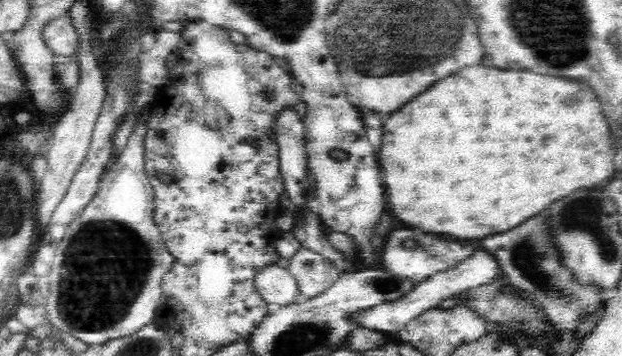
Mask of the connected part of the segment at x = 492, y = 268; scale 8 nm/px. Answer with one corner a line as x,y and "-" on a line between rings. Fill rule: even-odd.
475,250
469,258
465,258
463,262
459,262
455,268
445,270
445,272
439,272
439,274
431,276
429,280
423,280
421,284
417,284
403,298
393,300
393,302
387,302
387,304
381,304
381,306
375,306
375,308
367,308
367,310
361,310
361,312
353,314
351,322
355,326
361,324
361,328
371,328
373,332
379,332
379,334
385,334
385,336
397,340
397,334
403,330
403,326
407,322
415,320
417,316
421,316
423,312
437,308
447,298
455,298
461,292
467,292
467,290
477,288
477,286
485,286
485,284
489,284
489,282
493,282
497,278
503,278
501,264
497,264
497,258
491,256
489,252

